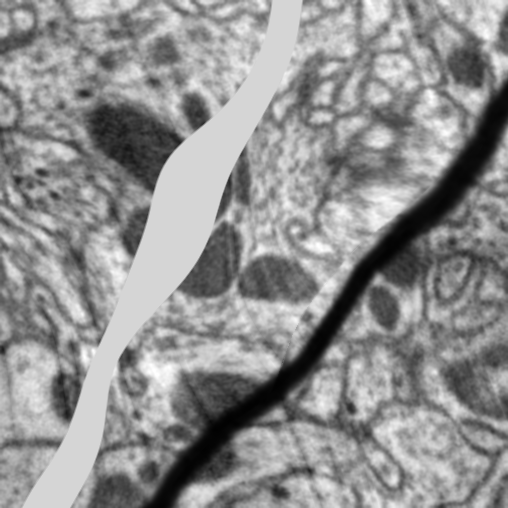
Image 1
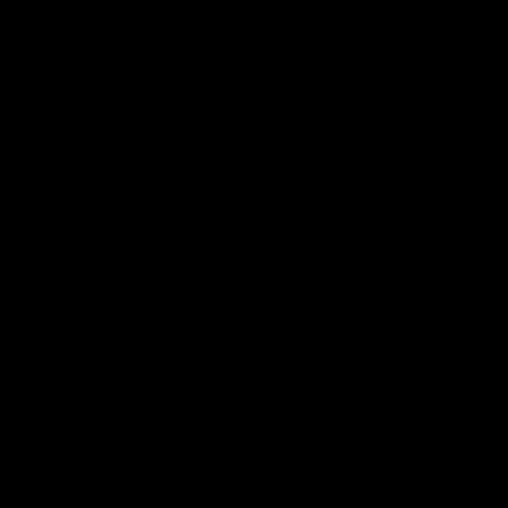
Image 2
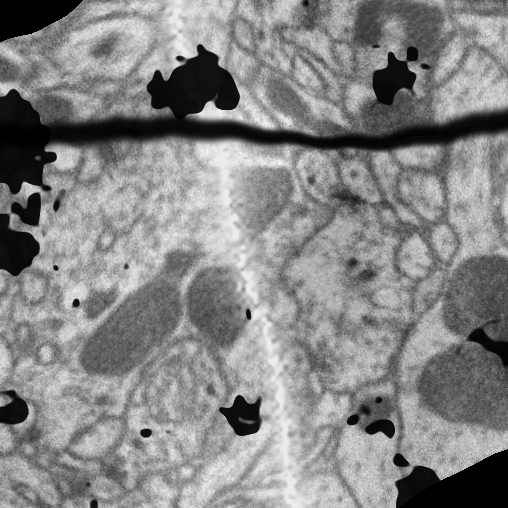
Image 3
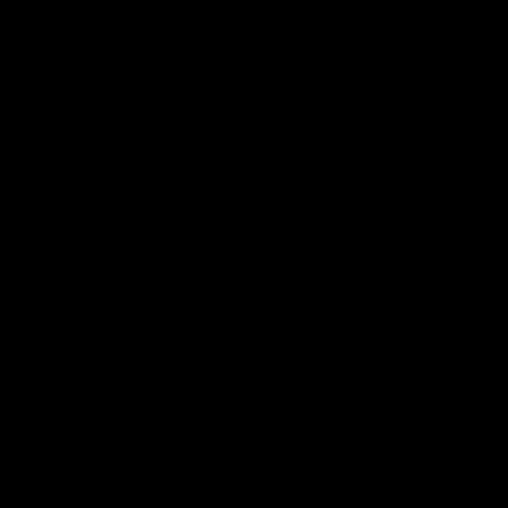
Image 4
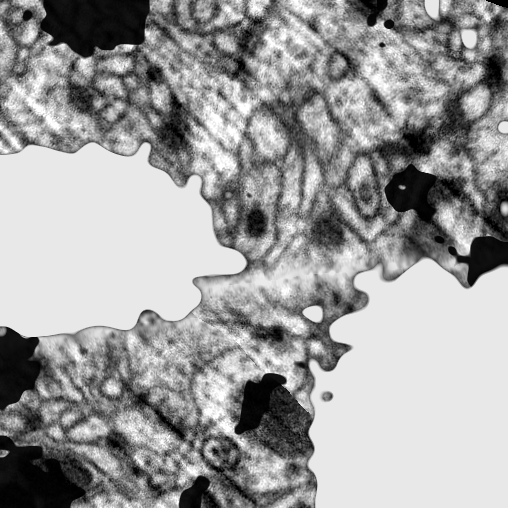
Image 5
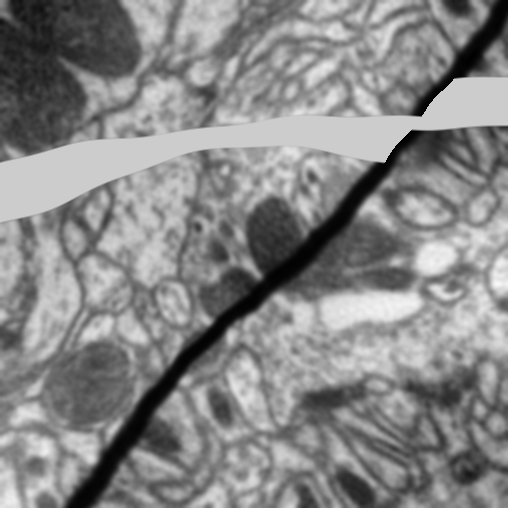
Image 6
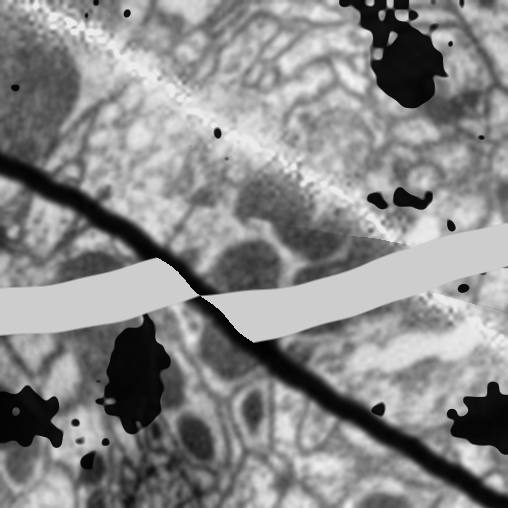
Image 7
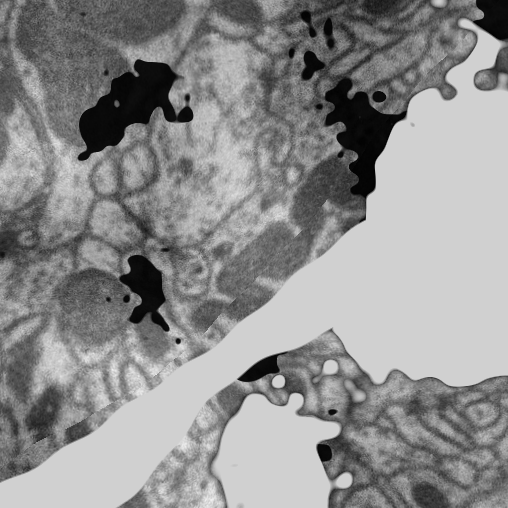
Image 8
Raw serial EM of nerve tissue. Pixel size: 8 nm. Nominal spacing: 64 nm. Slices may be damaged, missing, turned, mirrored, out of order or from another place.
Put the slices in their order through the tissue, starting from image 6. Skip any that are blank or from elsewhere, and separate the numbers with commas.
6, 7, 8, 3, 1, 5

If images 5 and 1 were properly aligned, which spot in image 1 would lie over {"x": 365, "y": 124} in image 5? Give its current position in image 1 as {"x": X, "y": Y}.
{"x": 489, "y": 236}

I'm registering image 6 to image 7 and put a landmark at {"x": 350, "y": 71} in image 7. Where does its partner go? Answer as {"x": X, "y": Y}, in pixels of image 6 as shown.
{"x": 362, "y": 89}

